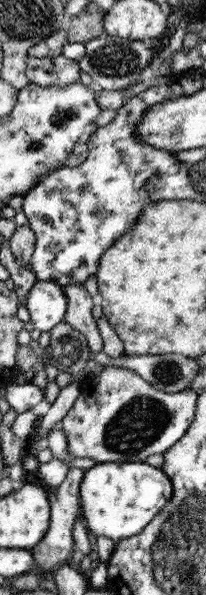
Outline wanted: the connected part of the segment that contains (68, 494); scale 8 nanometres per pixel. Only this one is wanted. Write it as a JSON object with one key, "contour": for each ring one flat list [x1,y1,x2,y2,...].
{"contour":[[70,468,63,483,55,488,53,494,49,494,51,496,51,526,47,529,47,534,43,536,43,540,35,548,29,550,31,555,35,557,34,562,37,562,36,566,38,566,39,573,45,569,53,570,60,563,68,562,73,557,74,525,83,516,82,484,85,478,86,470]]}

